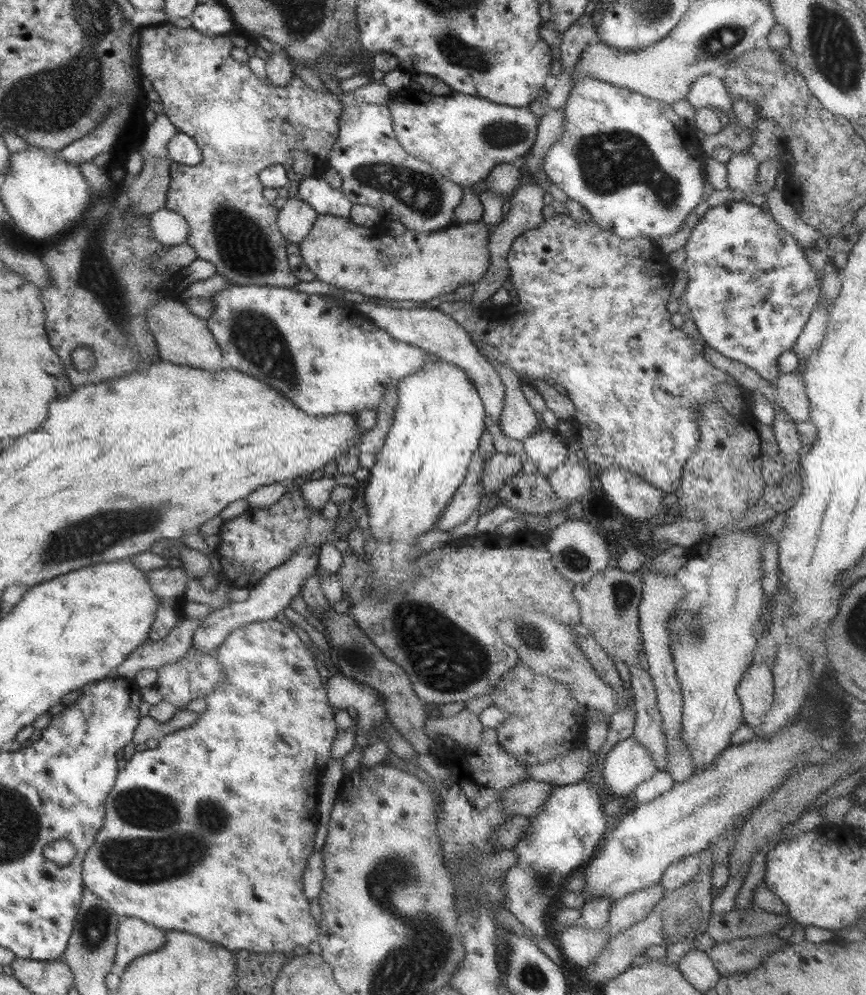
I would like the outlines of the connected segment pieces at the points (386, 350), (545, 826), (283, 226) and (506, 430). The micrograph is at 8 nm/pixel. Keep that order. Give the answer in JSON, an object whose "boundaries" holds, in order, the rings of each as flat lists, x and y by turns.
{"boundaries":[[[234,285,222,289,222,291,218,291,218,293,212,297,212,300,215,304,215,309,213,310,211,318,206,319,206,322,221,348,227,367,234,368,244,374,249,374,252,378,257,378,260,382,265,382,270,388,277,390,278,394,281,394,284,398,293,402,294,406,297,406,302,412,310,416,328,416,338,413,355,414,367,408,377,409,378,406,380,406,384,392,386,392,390,386,393,386,393,384,397,385,403,378,418,372,433,358,429,352,426,352,419,346,396,340,391,334,388,334,386,330,379,327,366,315,356,312,353,305,332,301,322,295,304,294,292,289,274,286]],[[586,779,576,784,553,785,553,789,539,811,534,816,527,817,529,825,525,837,520,838,512,848,517,856,517,863,505,874,503,898,505,898,505,908,512,912,520,920,520,924,524,924,534,936,548,939,546,920,550,918,550,915,554,916,557,909,560,909,560,900,566,892,565,884,570,873,591,862,602,846,607,826,606,814,603,811,604,797,600,796,599,790]],[[297,195,279,210,278,226,288,243,299,245,312,230,319,214]],[[494,364,494,368,505,386,499,427,506,438,524,441,532,436,536,426,540,424,538,413,528,404,521,389,522,378,517,372,503,364]]]}

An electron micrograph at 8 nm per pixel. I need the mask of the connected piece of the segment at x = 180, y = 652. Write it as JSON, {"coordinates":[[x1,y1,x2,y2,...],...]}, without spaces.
{"coordinates":[[200,619,178,620,177,626,166,638,160,641,146,640,146,643,131,652,128,658,117,666,115,674,134,680,141,670,158,670,165,664,178,662,189,651,194,632,200,624]]}

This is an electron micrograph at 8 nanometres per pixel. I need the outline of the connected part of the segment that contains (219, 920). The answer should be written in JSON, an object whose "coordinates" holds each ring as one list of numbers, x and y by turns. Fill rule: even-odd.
{"coordinates":[[276,618,253,623,254,624,248,624,248,626,242,626,242,628,232,630,231,634,228,634,228,638,226,638,225,642,222,642,217,648,215,654,220,663,221,670,223,670,221,672,221,676,223,677,217,682,212,694,205,696,205,711,202,712,202,714,198,714,196,722,188,728,177,730,176,733,167,734,165,737,162,737,159,739,158,746,154,749,146,749,140,752,136,751,126,763,126,766,124,766,124,770,117,775,114,788,111,789,111,793,106,799,105,819,102,828,98,831,94,844,88,849,85,861,83,862,83,881,85,888,91,890,92,894,102,898,103,901,106,901,120,918,139,918,159,929,176,929,178,931,195,934,200,938,213,942,215,945,223,946,233,952,246,949,260,953,278,952,289,955,294,952,293,950,296,946,308,946,311,942,318,941,321,931,320,922,315,920,310,913,311,899,305,895,303,876,308,866,310,855,315,850,314,841,317,833,317,808,319,803,319,790,321,789,321,782,319,780,323,776,323,772,331,760,331,748,339,727,334,721,335,712,329,703,327,690,322,684,316,663,314,659,312,659,313,654,305,643,300,640,296,632,293,632,288,626,284,626,284,624,282,624,283,622,280,622],[190,850,194,850,194,852,200,850,200,852,204,852,204,854,236,854,236,856,222,856,222,858,218,858,218,856,186,856]]}

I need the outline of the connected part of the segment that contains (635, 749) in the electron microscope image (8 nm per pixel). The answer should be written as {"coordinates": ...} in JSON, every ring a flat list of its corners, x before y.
{"coordinates":[[633,734,608,752,602,772,611,794,627,796,659,770,650,751]]}

